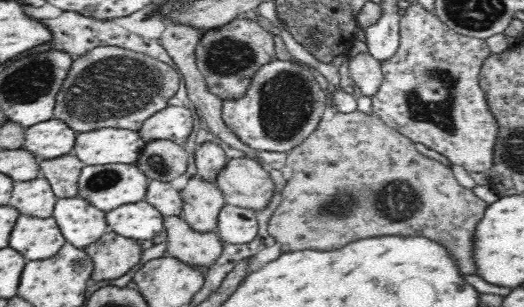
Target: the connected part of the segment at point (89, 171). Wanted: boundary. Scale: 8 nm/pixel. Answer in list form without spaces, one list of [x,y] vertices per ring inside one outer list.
[[[106,163],[88,165],[81,169],[77,185],[77,195],[87,199],[100,211],[109,212],[126,203],[138,203],[146,199],[150,178],[134,163]]]

